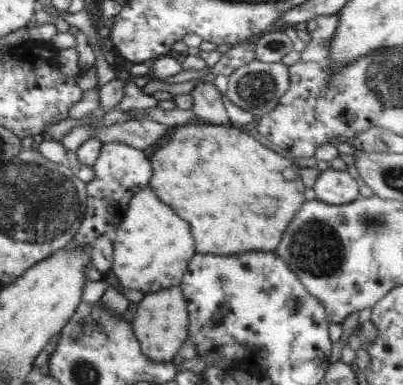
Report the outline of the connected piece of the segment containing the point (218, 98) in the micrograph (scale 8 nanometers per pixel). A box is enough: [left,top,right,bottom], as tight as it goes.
[191,80,229,125]

